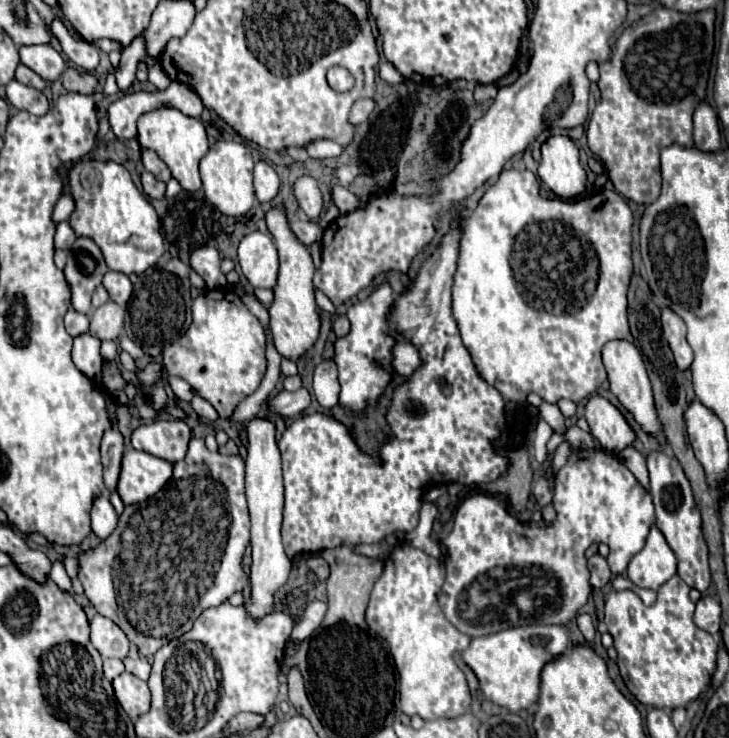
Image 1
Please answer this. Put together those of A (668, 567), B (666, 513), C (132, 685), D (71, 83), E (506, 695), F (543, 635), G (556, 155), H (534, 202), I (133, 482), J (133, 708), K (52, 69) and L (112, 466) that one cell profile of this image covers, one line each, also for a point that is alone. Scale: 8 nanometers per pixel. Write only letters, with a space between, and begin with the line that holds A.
A
B
C J
D
E F
G
H
I
K
L

